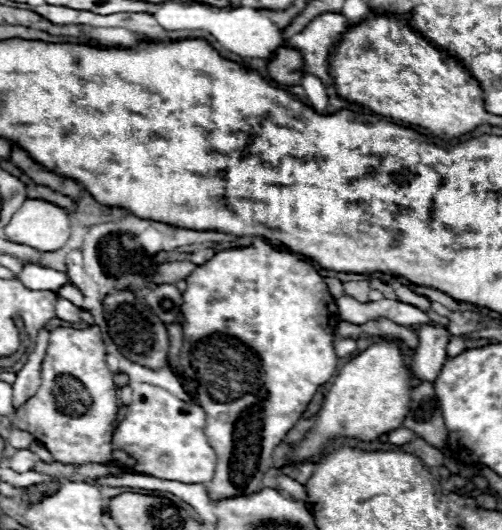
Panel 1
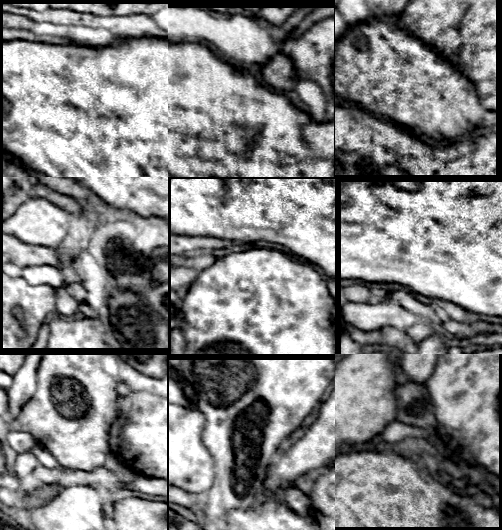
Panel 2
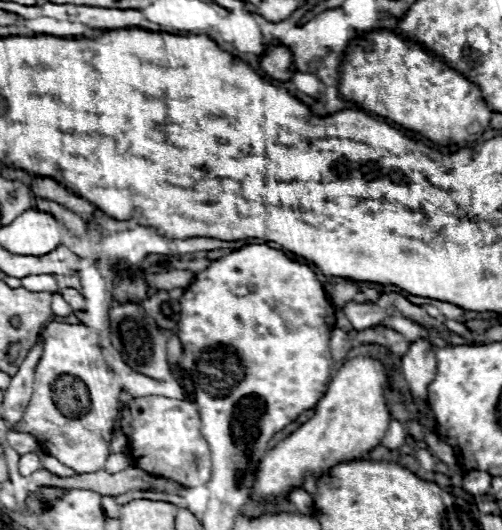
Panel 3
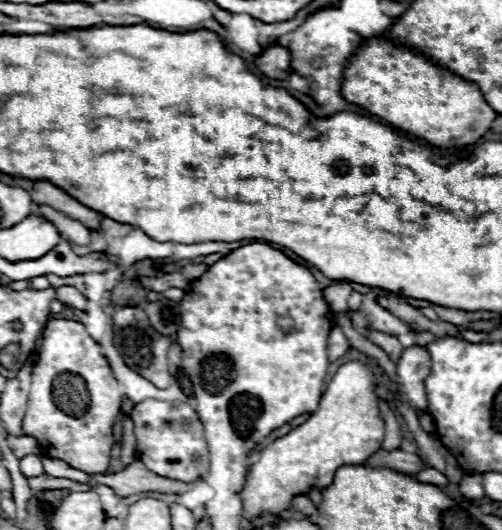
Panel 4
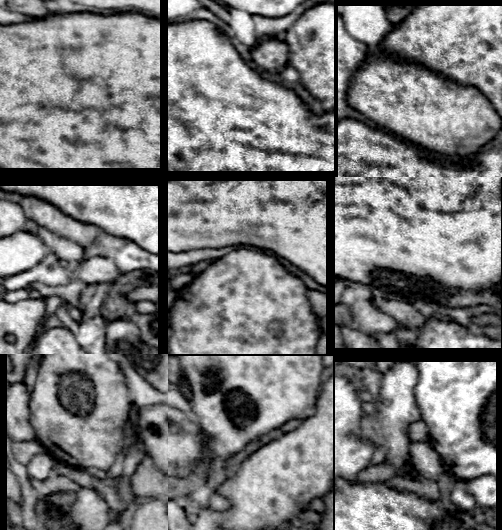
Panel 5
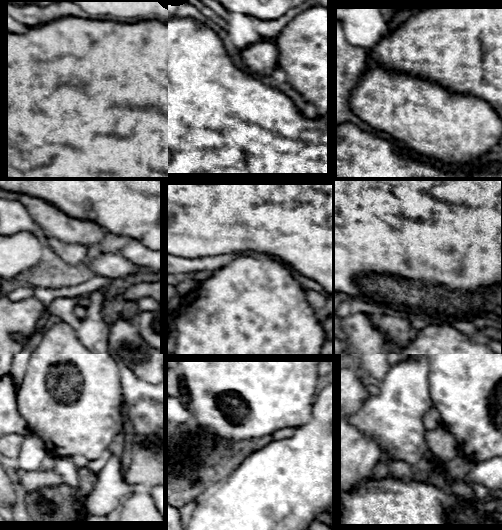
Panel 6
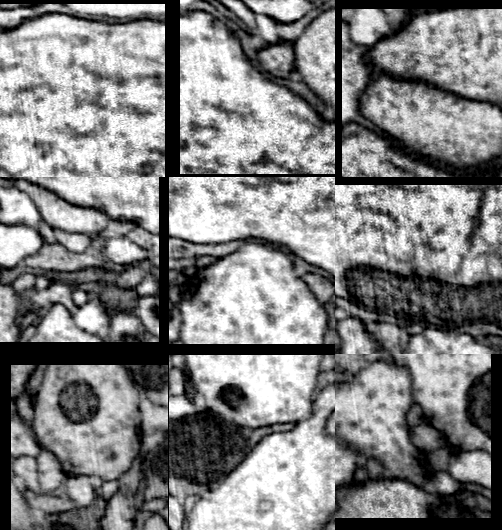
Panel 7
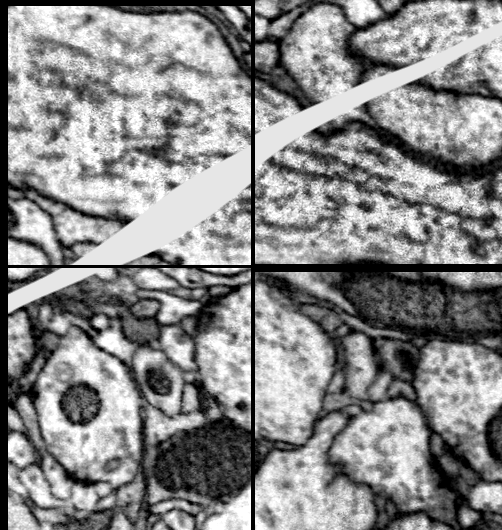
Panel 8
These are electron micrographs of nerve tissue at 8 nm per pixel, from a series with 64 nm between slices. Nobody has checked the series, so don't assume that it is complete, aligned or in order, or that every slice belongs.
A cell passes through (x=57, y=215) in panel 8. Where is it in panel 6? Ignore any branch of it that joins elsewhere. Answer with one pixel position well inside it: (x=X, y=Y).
(x=56, y=224)

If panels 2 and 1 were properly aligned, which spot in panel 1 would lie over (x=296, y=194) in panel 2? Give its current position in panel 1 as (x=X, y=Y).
(x=293, y=192)

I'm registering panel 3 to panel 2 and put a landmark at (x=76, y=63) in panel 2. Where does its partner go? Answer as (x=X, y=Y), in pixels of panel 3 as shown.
(x=73, y=59)

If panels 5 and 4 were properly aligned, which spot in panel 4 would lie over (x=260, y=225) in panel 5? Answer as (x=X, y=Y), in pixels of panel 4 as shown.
(x=269, y=221)

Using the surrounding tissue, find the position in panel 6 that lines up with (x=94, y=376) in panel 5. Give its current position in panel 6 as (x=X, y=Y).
(x=83, y=367)

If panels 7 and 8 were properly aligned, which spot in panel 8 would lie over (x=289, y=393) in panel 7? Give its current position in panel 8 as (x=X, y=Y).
(x=300, y=412)

